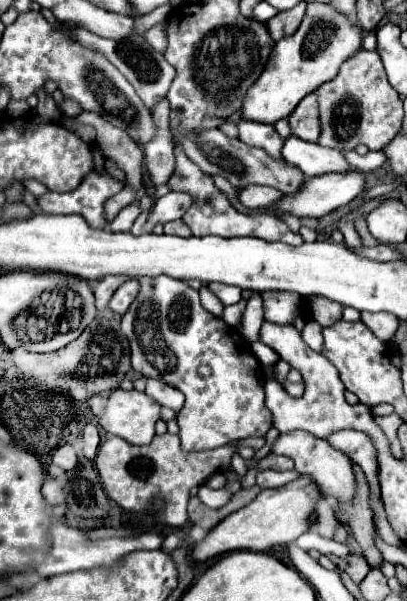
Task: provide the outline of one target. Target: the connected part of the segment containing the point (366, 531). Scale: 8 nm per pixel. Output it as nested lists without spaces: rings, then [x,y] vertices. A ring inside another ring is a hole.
[[[353,463],[353,469],[357,473],[357,495],[351,503],[341,505],[341,503],[335,503],[341,513],[343,513],[343,519],[349,523],[351,531],[353,531],[353,537],[357,539],[357,543],[361,545],[363,549],[363,555],[367,559],[367,563],[371,567],[379,567],[381,565],[381,553],[377,551],[375,543],[373,543],[373,511],[369,507],[369,485],[365,481],[365,475],[361,471],[361,467],[357,467]]]

